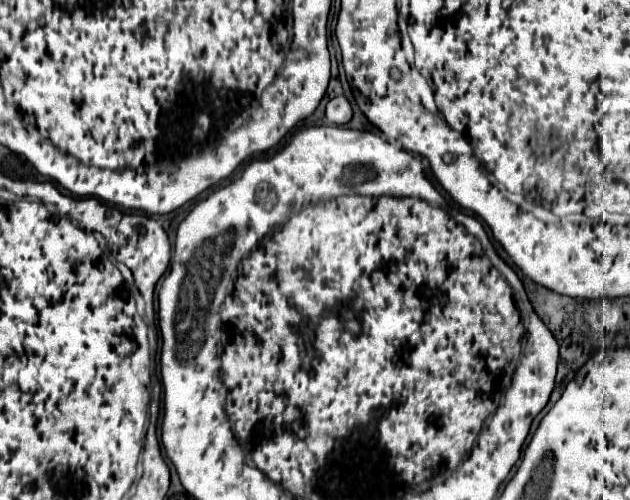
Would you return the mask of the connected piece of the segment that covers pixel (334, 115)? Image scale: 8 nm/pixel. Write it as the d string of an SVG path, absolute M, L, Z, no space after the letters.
M336 96L336 98L332 98L328 102L328 106L326 106L326 118L332 124L346 124L346 122L350 122L352 108L350 108L350 102L346 100L346 96Z

